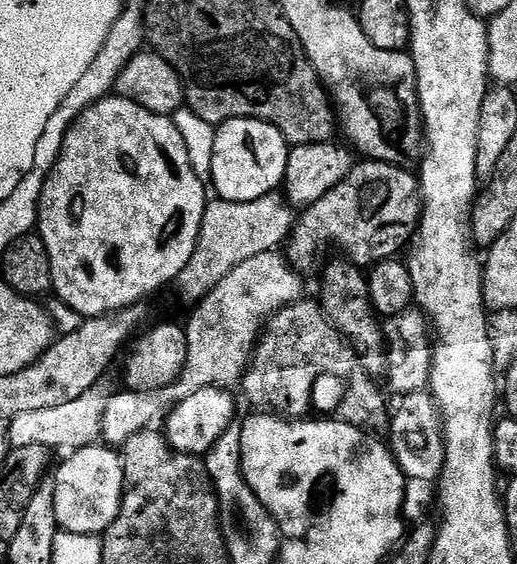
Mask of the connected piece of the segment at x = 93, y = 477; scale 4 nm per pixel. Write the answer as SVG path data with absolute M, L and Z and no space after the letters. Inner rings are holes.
M98 445L88 446L86 450L72 453L71 458L59 470L53 481L55 491L55 518L59 521L59 530L68 534L103 536L111 529L111 525L119 518L123 507L123 464L118 457L110 454L110 449L99 450Z

